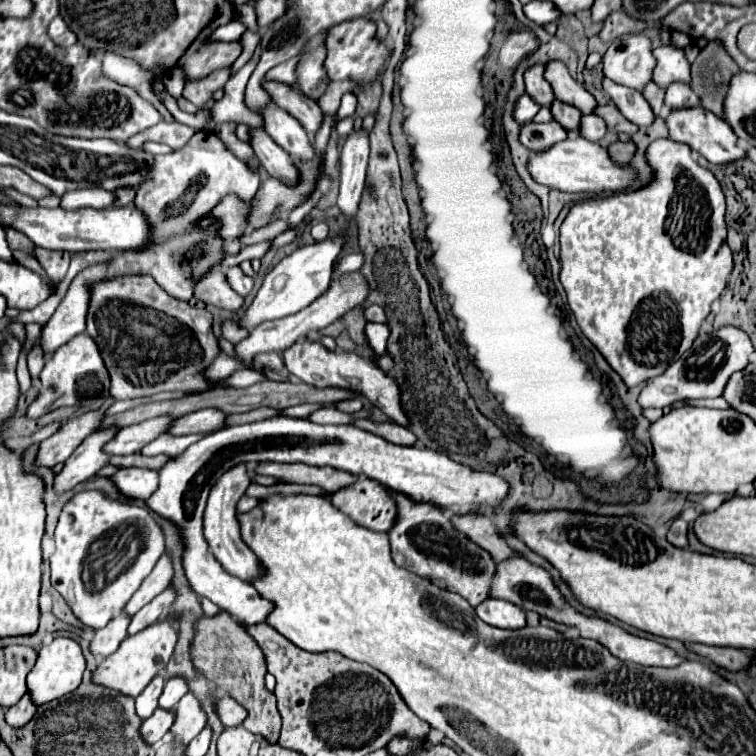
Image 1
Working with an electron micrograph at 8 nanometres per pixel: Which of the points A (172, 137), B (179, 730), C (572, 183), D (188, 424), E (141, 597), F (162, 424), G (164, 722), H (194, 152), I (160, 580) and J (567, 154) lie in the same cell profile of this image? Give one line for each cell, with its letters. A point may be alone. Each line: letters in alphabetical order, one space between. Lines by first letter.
A
B
C J
D
E I
F
G
H

